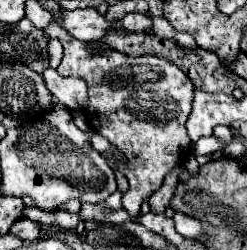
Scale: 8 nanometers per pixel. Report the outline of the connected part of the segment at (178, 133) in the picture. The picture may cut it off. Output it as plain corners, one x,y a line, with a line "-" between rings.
50,22
50,25
44,28
44,35
51,38
58,38
64,48
64,57
57,69
58,72
66,76
77,76
78,78
82,78
82,80
88,84
88,110
86,110
86,116
88,116
88,120
90,120
90,126
92,126
100,136
104,136
104,138
106,138
106,140
108,140
108,142
110,142
118,152
122,152
122,154
126,156
126,162
118,162
118,160
114,160
116,170
120,170
120,172
126,176
126,180
130,182
128,192
122,196
122,204
124,204
124,208
128,210
128,214
138,214
142,202
148,200
148,198
150,198
150,196
152,196
152,194
162,186
164,176
166,176
170,170
174,170
174,168
182,162
182,158
186,156
186,152
188,152
190,146
192,146
192,140
190,140
188,134
186,134
186,118
188,118
188,114
190,114
190,108
192,108
192,94
194,94
194,86
192,86
190,78
188,78
188,76
186,76
178,66
174,66
174,64
170,64
170,62
166,62
166,60
160,60
160,58
156,58
156,56
144,54
144,56
136,56
136,58
132,58
132,56
122,54
122,52
118,52
118,50
114,50
114,48
108,48
106,44
88,44
88,42
82,42
82,40
78,40
66,32
64,28
58,25
58,22

